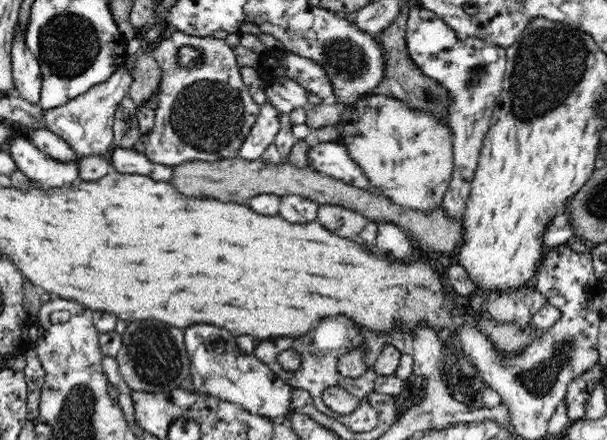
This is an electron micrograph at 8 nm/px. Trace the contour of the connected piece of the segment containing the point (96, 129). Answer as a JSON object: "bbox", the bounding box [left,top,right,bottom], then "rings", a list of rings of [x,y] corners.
{"bbox":[41,66,132,160],"rings":[[[126,66],[121,67],[106,82],[93,86],[88,92],[62,106],[44,111],[41,122],[45,124],[46,129],[60,136],[71,148],[74,148],[79,159],[102,156],[108,160],[114,146],[112,144],[114,112],[122,99],[128,97],[130,86],[132,86],[132,71]]]}

